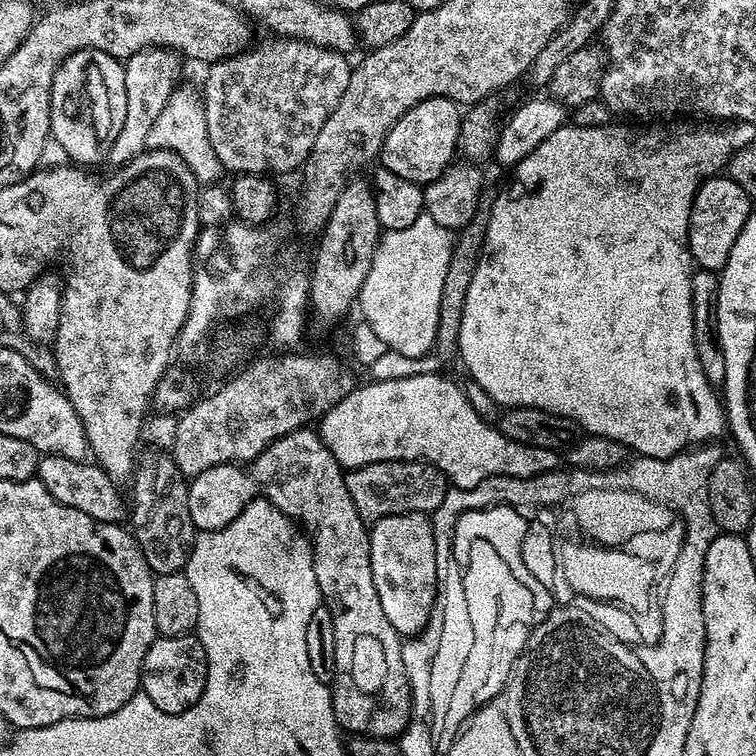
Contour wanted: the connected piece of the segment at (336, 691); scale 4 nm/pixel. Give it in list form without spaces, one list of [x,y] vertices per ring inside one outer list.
[[[311,427],[300,428],[276,440],[260,455],[260,488],[263,499],[271,502],[289,520],[302,526],[310,537],[314,558],[314,578],[318,578],[323,607],[330,610],[334,622],[334,650],[336,667],[330,681],[332,705],[336,722],[348,734],[396,738],[408,727],[412,713],[412,692],[408,689],[406,670],[402,662],[402,638],[382,614],[378,590],[374,590],[372,563],[370,562],[370,528],[354,510],[350,490],[344,481],[346,472],[320,441],[319,431]]]

